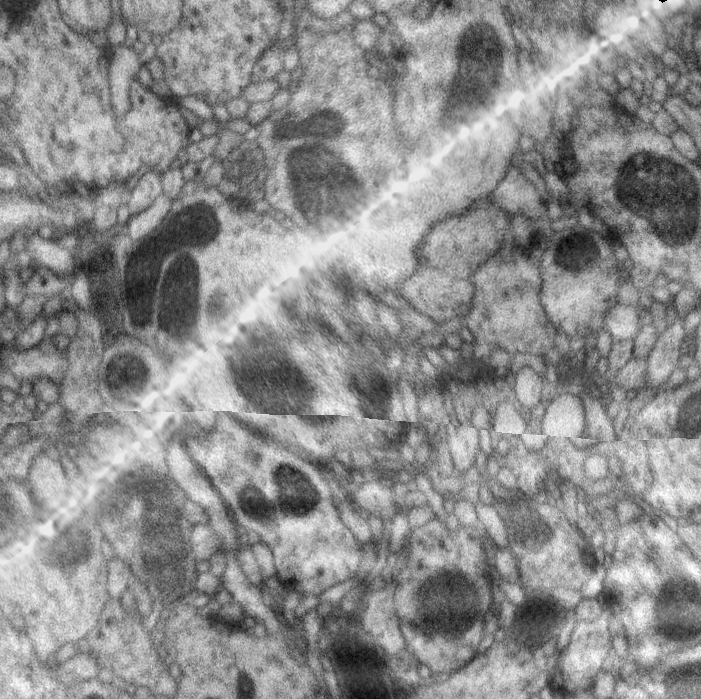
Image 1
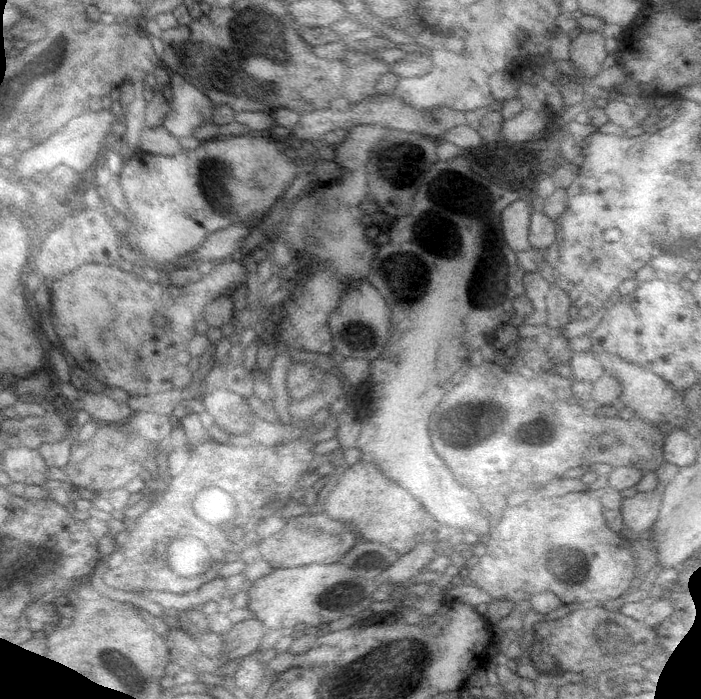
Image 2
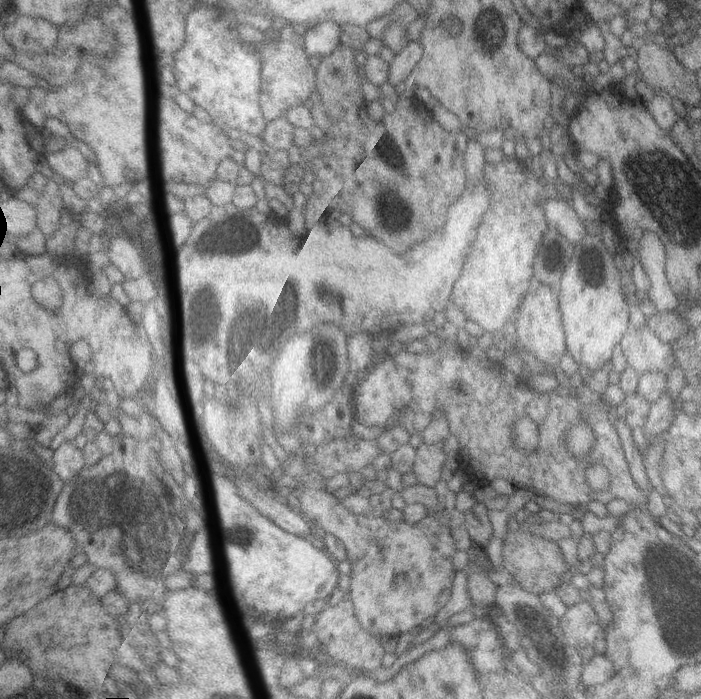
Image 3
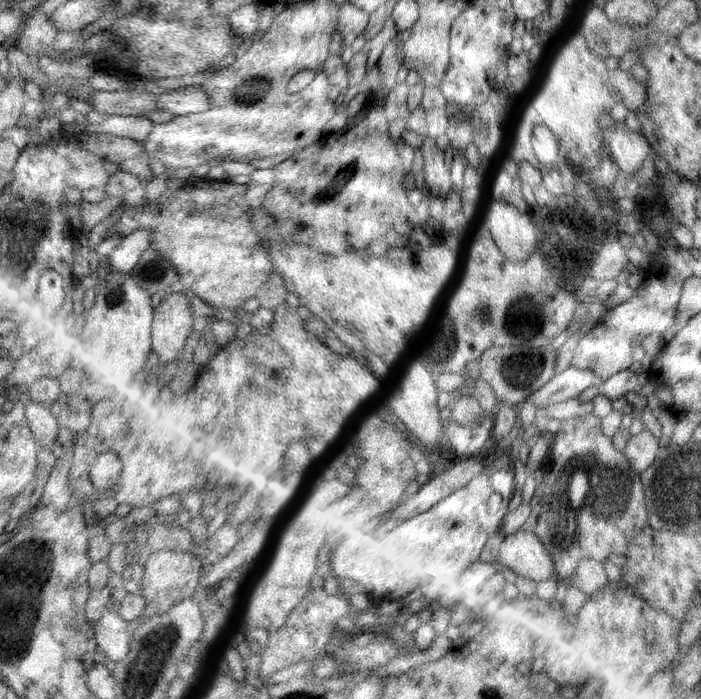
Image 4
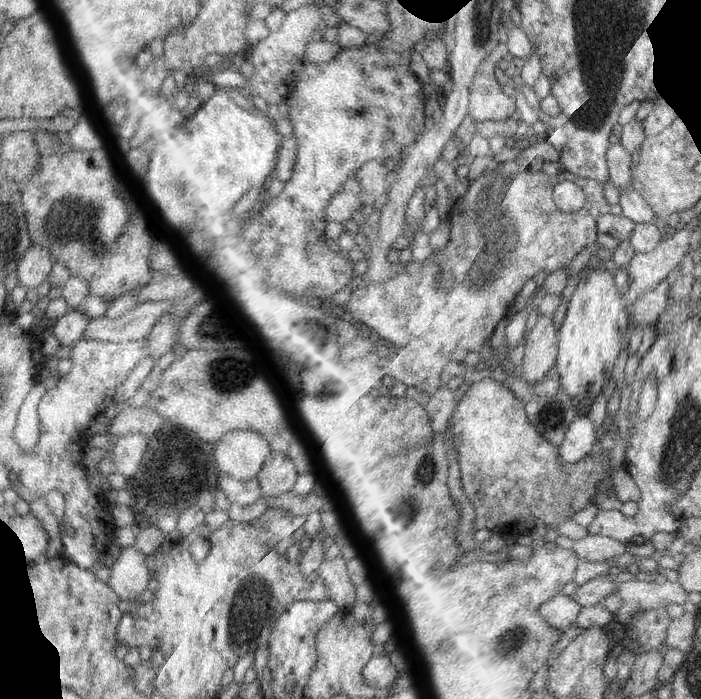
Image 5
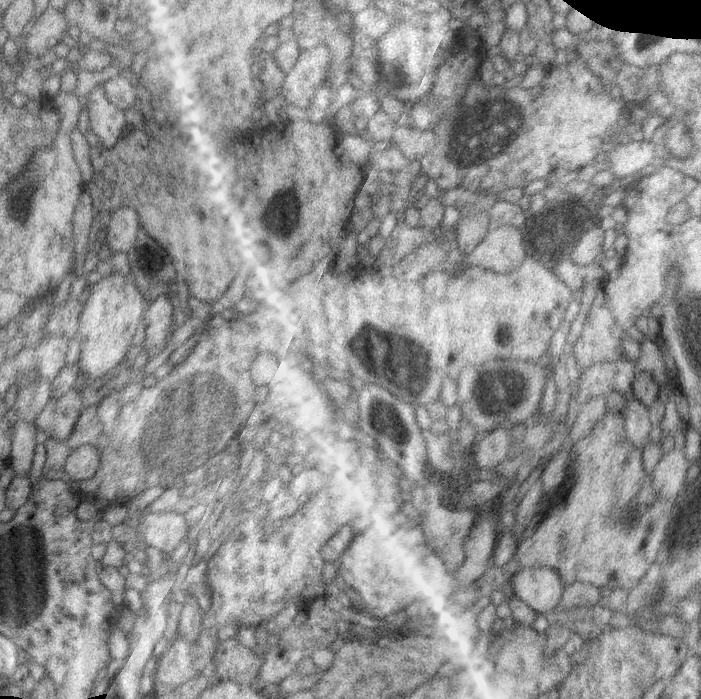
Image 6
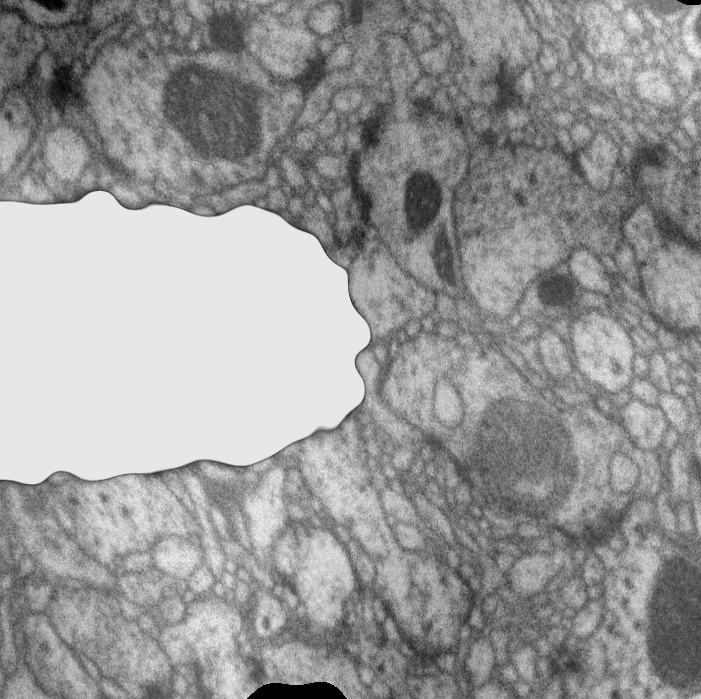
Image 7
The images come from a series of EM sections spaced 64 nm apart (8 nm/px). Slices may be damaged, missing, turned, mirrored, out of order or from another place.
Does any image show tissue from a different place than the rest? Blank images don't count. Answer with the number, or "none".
none

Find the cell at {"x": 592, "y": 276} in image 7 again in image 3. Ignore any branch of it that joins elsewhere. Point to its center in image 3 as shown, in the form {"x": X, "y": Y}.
{"x": 559, "y": 215}

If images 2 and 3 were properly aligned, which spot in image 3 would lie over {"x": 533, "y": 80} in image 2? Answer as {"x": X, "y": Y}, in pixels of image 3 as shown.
{"x": 76, "y": 263}

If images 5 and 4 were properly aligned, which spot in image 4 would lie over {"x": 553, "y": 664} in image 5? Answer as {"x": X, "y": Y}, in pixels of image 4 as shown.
{"x": 216, "y": 59}

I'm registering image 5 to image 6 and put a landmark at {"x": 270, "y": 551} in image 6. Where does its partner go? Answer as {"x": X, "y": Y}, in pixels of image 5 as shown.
{"x": 361, "y": 123}

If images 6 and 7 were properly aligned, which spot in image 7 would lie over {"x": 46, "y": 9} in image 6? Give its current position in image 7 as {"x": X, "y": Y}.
{"x": 664, "y": 68}

